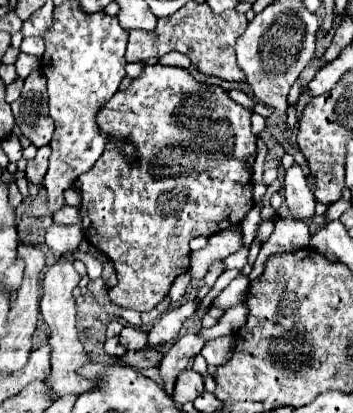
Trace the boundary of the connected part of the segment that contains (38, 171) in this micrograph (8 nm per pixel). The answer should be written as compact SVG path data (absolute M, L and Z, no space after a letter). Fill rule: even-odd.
M42 146L36 152L36 158L28 162L26 166L26 178L34 184L42 184L42 178L48 170L48 158L50 158L50 146Z

